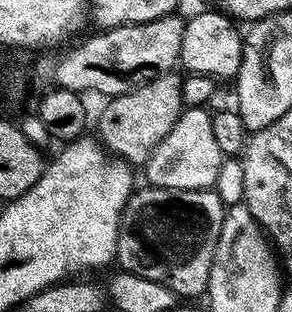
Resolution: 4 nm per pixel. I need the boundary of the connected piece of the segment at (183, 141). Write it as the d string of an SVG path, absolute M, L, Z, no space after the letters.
M185 107L178 122L174 122L174 130L158 142L147 164L143 165L142 172L148 175L147 183L151 187L193 192L215 185L226 153L218 146L218 138L214 138L212 117L213 113L207 107Z

